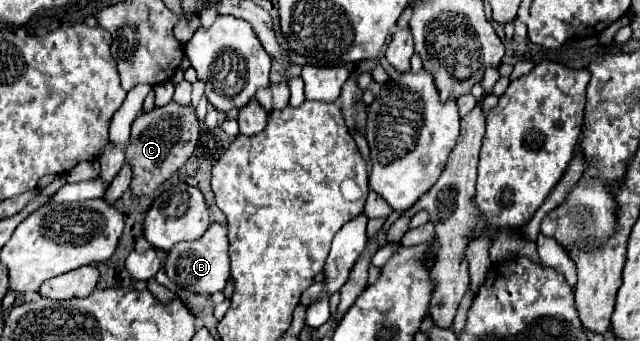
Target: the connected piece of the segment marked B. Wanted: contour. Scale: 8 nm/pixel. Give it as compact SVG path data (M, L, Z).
M213 223L203 239L197 239L195 243L179 243L179 247L173 247L167 253L165 261L167 277L181 289L199 293L199 295L213 295L217 291L223 291L227 279L229 279L229 241L227 241L227 229L219 223Z

